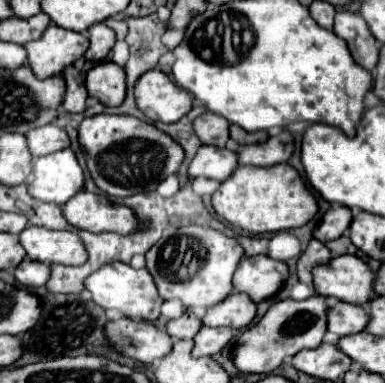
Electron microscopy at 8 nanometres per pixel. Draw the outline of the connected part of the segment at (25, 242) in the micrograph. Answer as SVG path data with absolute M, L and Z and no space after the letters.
M28 226L20 234L20 244L24 246L30 260L78 266L88 260L88 252L80 242L80 236L66 230L46 230L38 226Z

